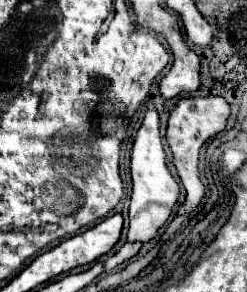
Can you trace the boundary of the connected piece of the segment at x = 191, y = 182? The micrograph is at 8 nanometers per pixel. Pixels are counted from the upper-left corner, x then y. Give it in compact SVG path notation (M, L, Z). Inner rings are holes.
M214 95L198 97L198 99L196 97L180 99L176 103L174 111L170 113L166 141L168 141L168 147L170 147L172 155L174 155L174 165L176 165L178 177L180 177L184 189L186 189L186 199L180 205L178 211L192 211L200 203L200 199L204 197L204 185L200 183L200 177L198 177L198 155L200 155L200 147L210 137L214 137L216 133L224 131L224 127L228 123L228 117L230 117L230 105L222 97L214 97Z

